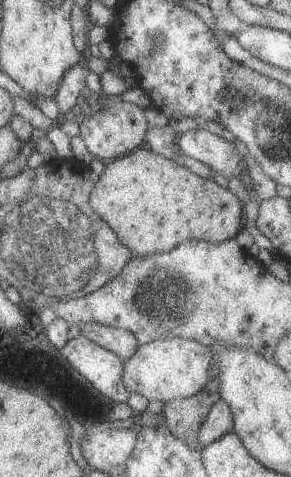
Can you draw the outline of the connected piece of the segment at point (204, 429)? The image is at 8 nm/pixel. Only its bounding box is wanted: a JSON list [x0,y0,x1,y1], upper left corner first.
[199,398,234,448]

